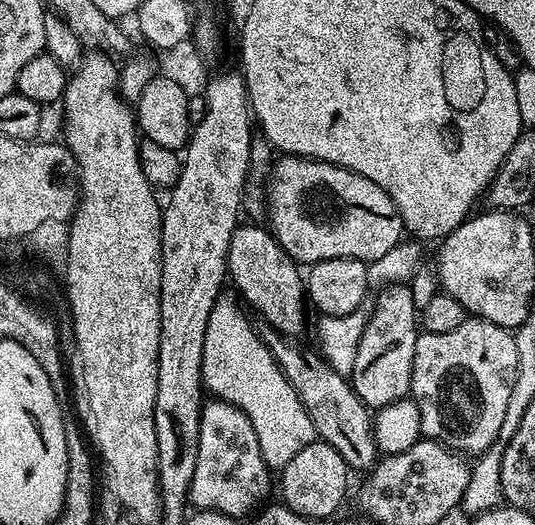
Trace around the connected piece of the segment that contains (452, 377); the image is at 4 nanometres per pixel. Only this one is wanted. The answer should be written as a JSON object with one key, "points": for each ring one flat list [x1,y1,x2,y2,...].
{"points":[[470,316,464,324,460,324,460,328,452,332,419,333,416,356,412,360,410,394,419,408,421,437,431,442,441,442,449,450,463,456,483,454,498,438,515,380,516,340,513,333,503,326]]}

